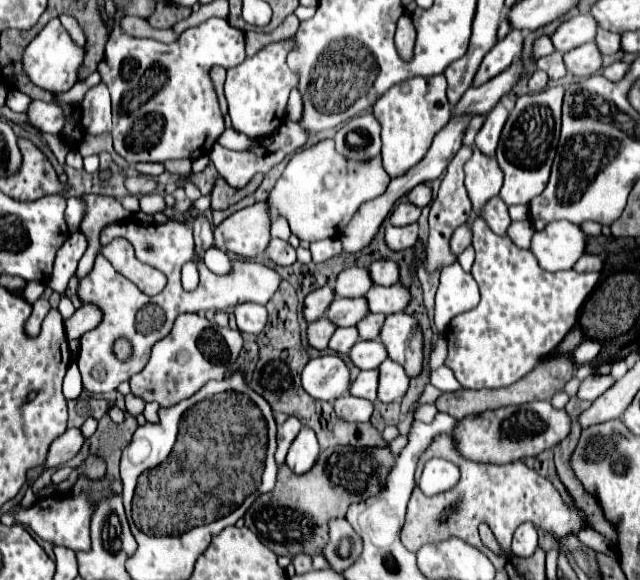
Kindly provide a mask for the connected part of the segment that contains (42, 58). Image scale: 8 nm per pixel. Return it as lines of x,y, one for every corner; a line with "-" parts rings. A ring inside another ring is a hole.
51,19
45,25
45,29
27,45
23,53
23,65
25,65
25,73
29,75
29,79
37,87
51,91
51,93
69,91
77,83
79,71
83,69
83,59
85,59
85,49
73,43
71,35
65,31
59,19

